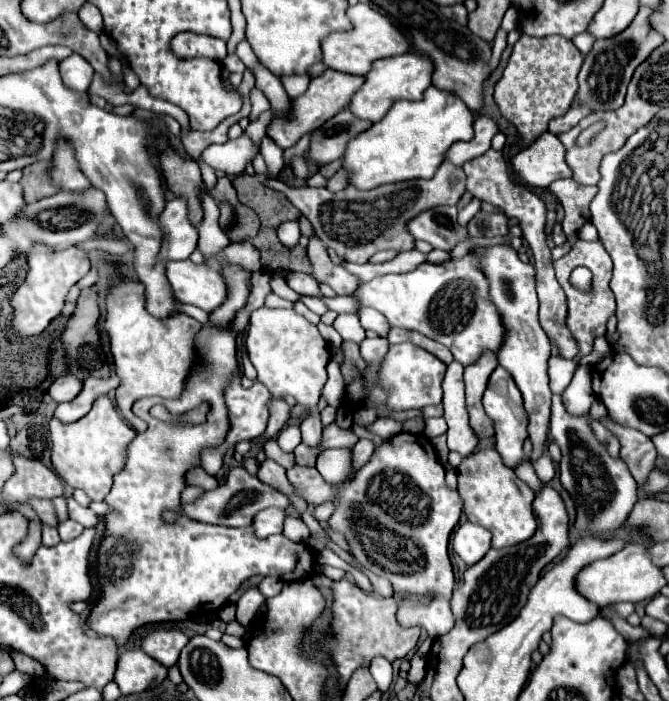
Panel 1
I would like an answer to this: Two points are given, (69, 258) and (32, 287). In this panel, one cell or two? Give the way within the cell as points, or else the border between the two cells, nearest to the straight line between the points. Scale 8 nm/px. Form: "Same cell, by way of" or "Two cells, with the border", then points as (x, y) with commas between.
Same cell, by way of (53, 276)

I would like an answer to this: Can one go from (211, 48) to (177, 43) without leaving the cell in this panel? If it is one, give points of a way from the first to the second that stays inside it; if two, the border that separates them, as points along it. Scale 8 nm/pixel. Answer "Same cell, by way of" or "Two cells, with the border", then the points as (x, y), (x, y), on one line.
Same cell, by way of (196, 43), (193, 50), (189, 53)

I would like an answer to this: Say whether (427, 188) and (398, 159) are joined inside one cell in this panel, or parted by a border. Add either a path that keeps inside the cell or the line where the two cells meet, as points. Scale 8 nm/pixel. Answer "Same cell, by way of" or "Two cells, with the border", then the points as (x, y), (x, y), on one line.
Two cells, with the border (349, 184), (361, 190), (370, 190), (380, 185), (398, 181), (429, 179), (434, 176), (434, 173), (436, 173), (445, 160)

